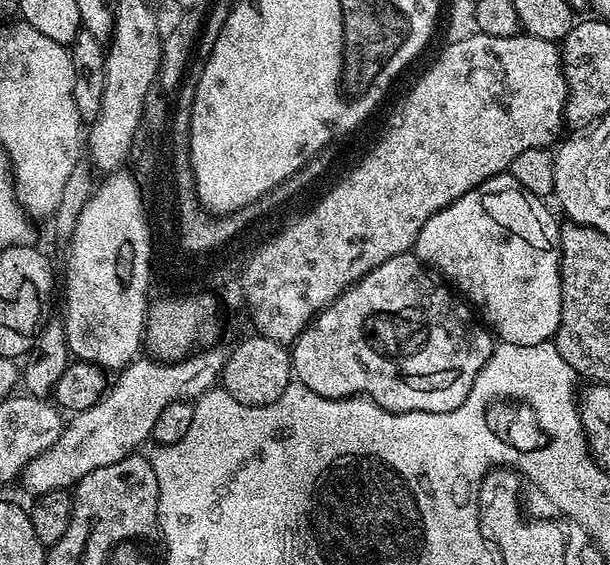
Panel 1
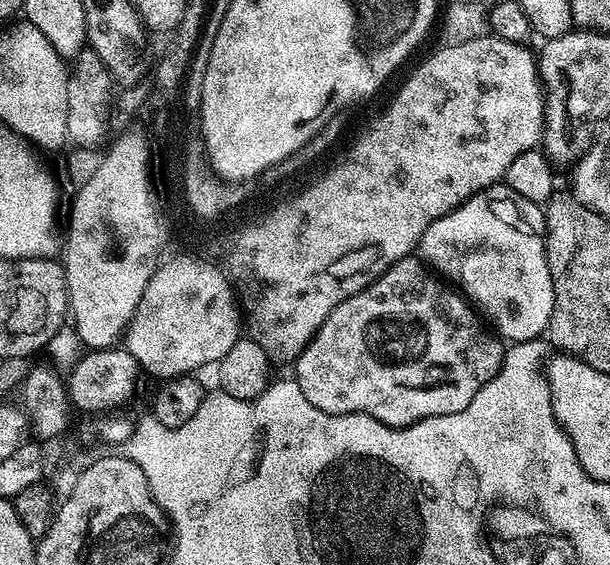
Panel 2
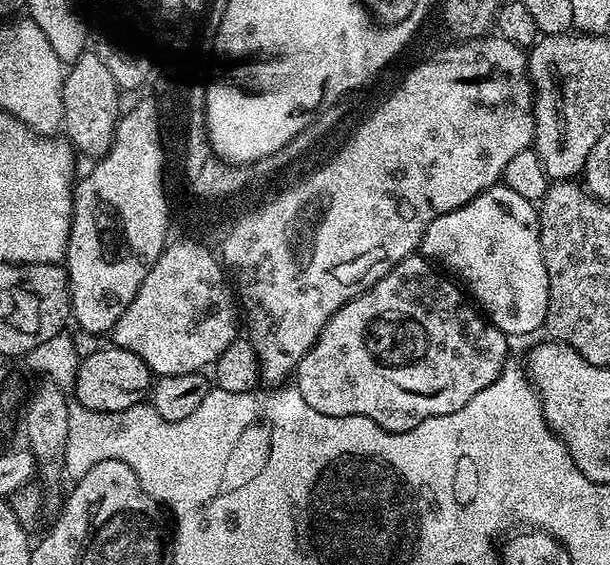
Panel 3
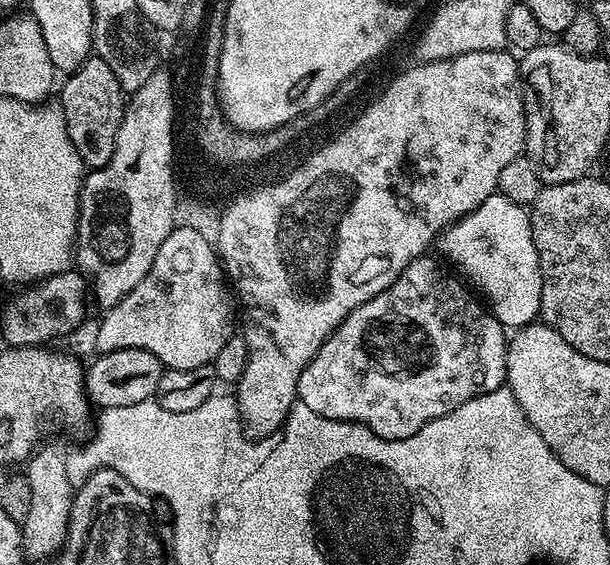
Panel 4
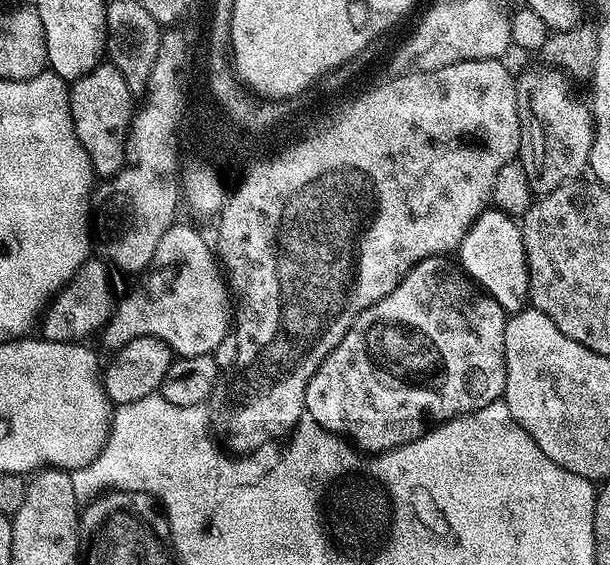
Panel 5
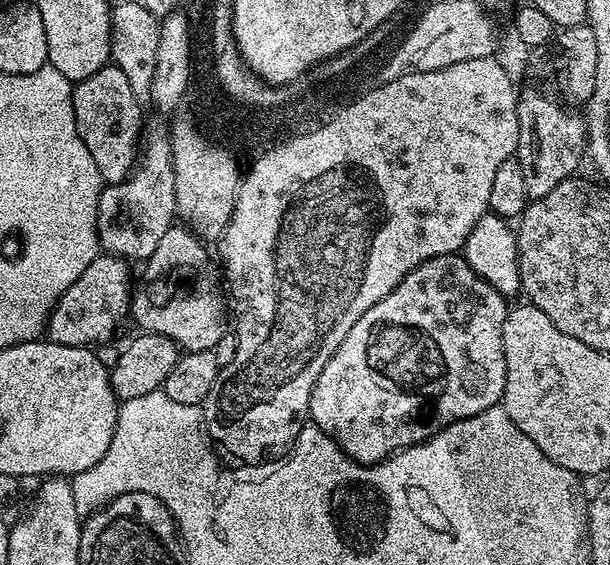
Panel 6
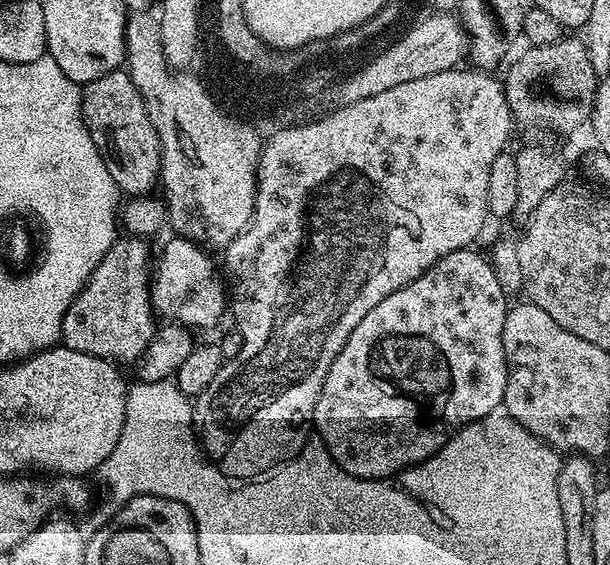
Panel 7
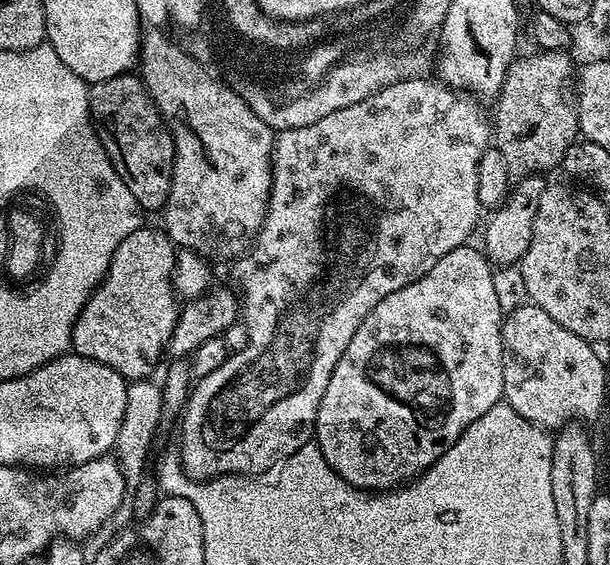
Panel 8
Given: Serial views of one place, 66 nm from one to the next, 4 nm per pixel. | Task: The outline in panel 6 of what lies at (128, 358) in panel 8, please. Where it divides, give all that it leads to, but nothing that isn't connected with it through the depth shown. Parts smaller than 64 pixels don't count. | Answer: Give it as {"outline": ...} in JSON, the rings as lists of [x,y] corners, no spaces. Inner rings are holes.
{"outline":[[[97,254],[94,262],[78,274],[78,282],[62,294],[48,316],[47,339],[62,346],[97,346],[112,336],[116,323],[129,315],[130,285],[128,286],[129,261],[111,254]]]}

